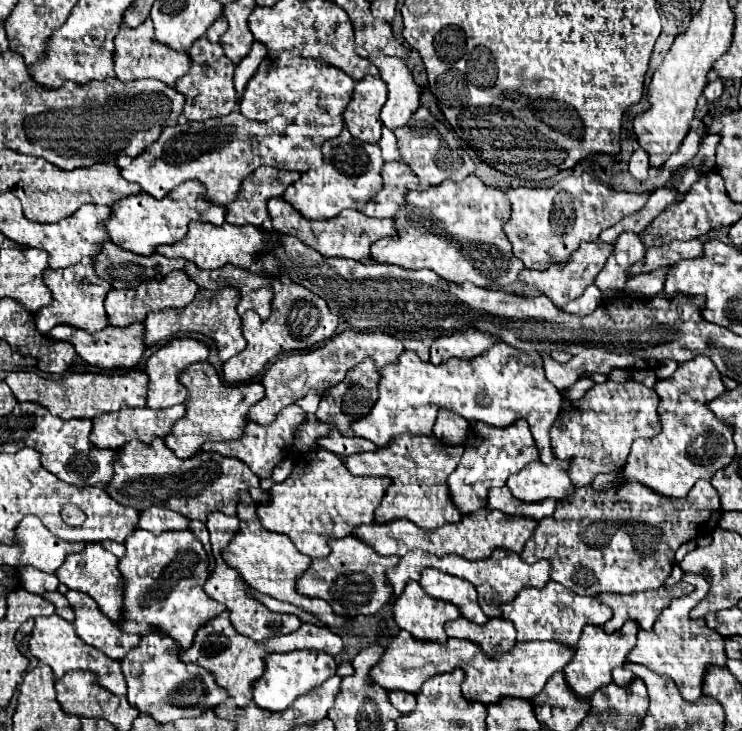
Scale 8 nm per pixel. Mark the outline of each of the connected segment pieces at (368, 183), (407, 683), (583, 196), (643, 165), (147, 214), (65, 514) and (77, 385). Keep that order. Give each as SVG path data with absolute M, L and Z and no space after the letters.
M344 130L334 140L322 146L324 162L320 168L304 172L288 190L282 194L290 206L294 206L308 220L326 220L338 216L344 208L360 210L366 202L382 188L380 168L384 164L378 144L366 144L350 136Z
M400 630L390 638L386 650L376 666L372 666L368 680L380 688L392 692L402 690L416 694L420 686L434 674L444 674L448 670L464 670L462 694L470 702L498 702L500 698L534 698L540 694L548 678L562 672L570 662L574 650L558 642L518 642L508 654L488 658L476 644L468 640L448 638L446 644L440 642L418 642L406 630Z
M588 174L570 176L548 190L514 188L508 190L508 200L512 204L512 216L504 224L504 234L514 246L514 256L524 262L524 268L546 270L550 264L564 264L580 242L594 242L598 234L622 218L644 208L648 194L616 192L600 182L592 180Z
M638 146L636 152L634 152L632 158L630 158L630 174L632 174L636 180L646 182L646 180L648 180L648 170L650 170L648 152L644 152L644 150Z
M196 180L176 186L176 190L172 190L172 194L168 194L168 198L156 200L150 194L140 192L136 196L122 198L120 202L112 204L110 210L112 210L112 218L108 218L108 222L104 222L104 228L108 230L108 240L114 242L116 246L122 246L124 250L130 250L140 256L154 254L156 246L160 246L160 244L180 242L180 238L184 238L184 234L188 232L188 224L192 220L212 222L216 226L220 226L226 220L226 216L224 216L226 208L208 202L204 198L204 186Z
M64 505L61 508L60 513L62 519L72 527L78 527L86 520L86 515L84 512L82 512L82 510L75 505Z
M142 370L130 372L114 372L114 374L70 374L64 378L42 378L36 372L12 372L6 374L4 380L14 398L18 402L36 402L50 410L50 414L60 416L64 420L70 418L96 418L104 412L116 412L122 406L146 406L146 392L148 392L148 376Z

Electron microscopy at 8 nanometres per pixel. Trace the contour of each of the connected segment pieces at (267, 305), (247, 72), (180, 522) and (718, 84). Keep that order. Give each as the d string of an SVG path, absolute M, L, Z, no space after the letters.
M260 286L258 290L240 290L240 302L238 302L238 314L242 316L246 310L254 310L262 320L270 316L272 312L272 298L274 290L270 286Z
M260 42L252 44L252 50L236 64L236 72L234 72L234 86L236 86L236 94L240 98L240 94L244 94L244 86L248 84L248 78L252 78L252 74L256 72L256 68L260 66L262 58L266 56L266 46Z
M158 508L158 510L140 512L138 528L148 530L152 534L162 534L166 530L186 530L188 524L190 524L190 520L184 518L182 514L176 514L168 508Z
M718 78L718 80L710 82L710 84L704 88L704 98L706 98L708 102L714 102L714 100L718 100L720 96L722 96L722 80Z

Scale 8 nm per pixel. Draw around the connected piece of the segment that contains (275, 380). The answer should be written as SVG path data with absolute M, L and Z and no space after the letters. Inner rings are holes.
M344 330L342 334L334 336L332 340L328 340L322 348L314 350L314 352L304 352L304 354L290 354L290 356L284 356L282 360L274 362L262 376L262 386L266 390L264 398L252 406L248 410L248 420L252 422L258 422L262 426L270 424L276 414L294 404L298 398L304 398L310 390L320 390L320 392L326 392L330 386L338 384L340 380L344 380L346 372L350 368L354 368L358 362L362 362L364 358L372 358L376 368L384 368L388 364L394 364L398 360L398 356L402 354L404 346L402 346L402 340L398 340L396 336L392 334L386 334L386 332L370 332L370 330Z

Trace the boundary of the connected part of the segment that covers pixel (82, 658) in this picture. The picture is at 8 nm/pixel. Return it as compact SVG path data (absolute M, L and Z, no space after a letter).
M56 614L36 618L34 630L32 630L32 636L30 636L30 642L28 642L28 650L34 658L38 658L42 664L52 668L56 680L62 678L68 670L88 670L88 672L94 672L96 678L100 678L100 686L104 686L106 690L112 690L114 694L120 694L120 696L126 694L126 682L124 682L122 670L120 670L120 662L106 658L106 654L102 654L100 650L96 650L92 646L86 646L76 636L74 624L66 622L64 618L60 618Z

